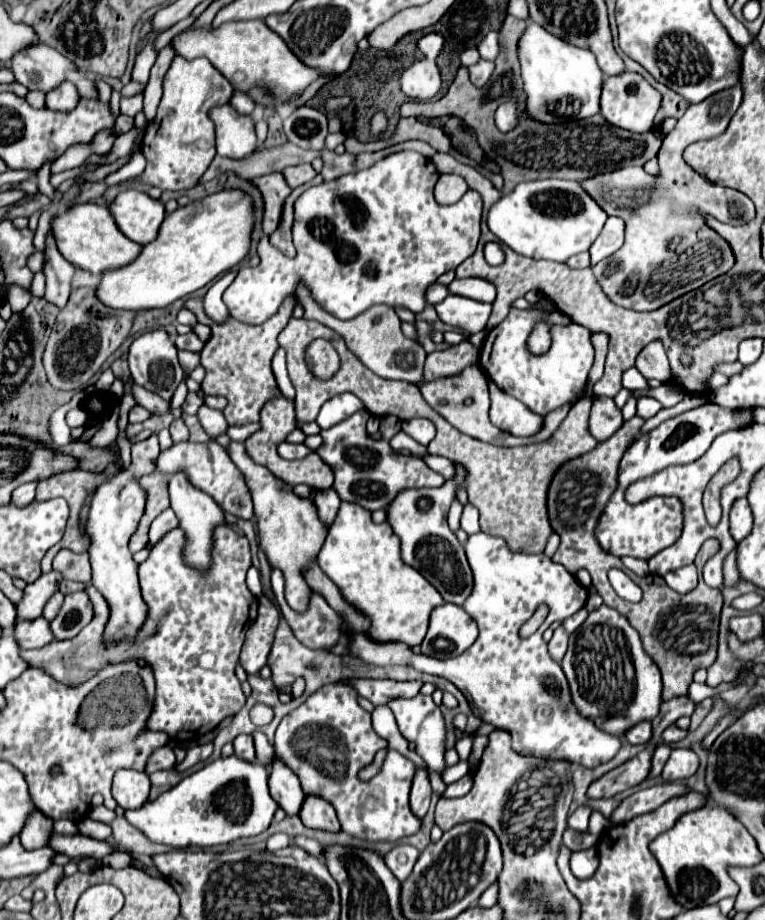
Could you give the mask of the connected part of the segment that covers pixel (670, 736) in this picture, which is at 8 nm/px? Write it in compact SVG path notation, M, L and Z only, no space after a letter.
M675 724L673 726L669 726L665 732L663 732L663 740L665 742L679 742L679 740L683 740L683 738L687 738L687 730L681 730L681 728L677 728Z

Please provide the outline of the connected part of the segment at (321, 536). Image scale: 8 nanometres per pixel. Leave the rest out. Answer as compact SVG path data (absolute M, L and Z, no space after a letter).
M231 442L229 456L243 472L249 492L253 496L253 510L255 522L259 528L259 550L267 556L271 568L279 568L285 576L285 600L295 612L305 612L311 602L311 588L305 582L305 570L315 562L317 554L323 548L327 538L327 524L321 522L317 506L309 498L301 498L293 492L293 486L275 478L271 470L251 462L245 454L245 446Z

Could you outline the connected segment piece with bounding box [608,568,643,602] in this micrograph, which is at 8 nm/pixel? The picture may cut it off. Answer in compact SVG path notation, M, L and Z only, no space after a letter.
M611 568L608 572L609 581L613 587L613 590L621 598L629 600L629 602L639 602L641 600L641 588L619 568Z

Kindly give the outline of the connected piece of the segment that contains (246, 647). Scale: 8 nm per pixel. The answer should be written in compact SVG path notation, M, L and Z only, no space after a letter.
M267 596L259 598L259 616L249 626L247 638L241 650L241 666L247 674L257 674L269 658L275 630L279 626L279 612Z

